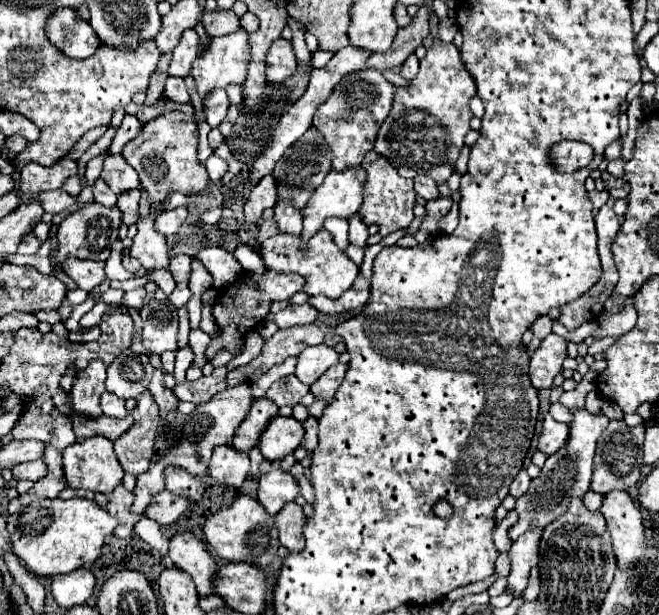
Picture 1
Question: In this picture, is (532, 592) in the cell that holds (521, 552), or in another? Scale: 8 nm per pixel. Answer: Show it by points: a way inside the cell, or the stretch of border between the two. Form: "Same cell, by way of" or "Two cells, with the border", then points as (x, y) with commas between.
Two cells, with the border (521, 597), (521, 594), (524, 593), (524, 591), (526, 590), (531, 570), (534, 567), (538, 567)

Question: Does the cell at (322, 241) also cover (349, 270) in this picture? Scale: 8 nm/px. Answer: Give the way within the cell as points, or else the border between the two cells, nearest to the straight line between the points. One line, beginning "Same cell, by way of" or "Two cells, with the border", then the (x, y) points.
Same cell, by way of (332, 260)

